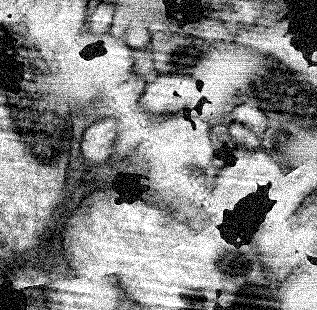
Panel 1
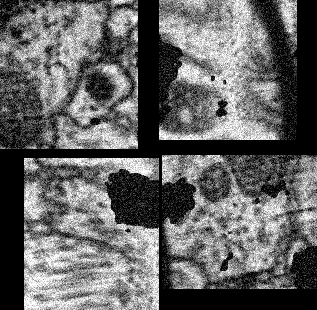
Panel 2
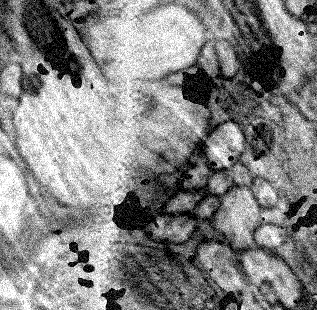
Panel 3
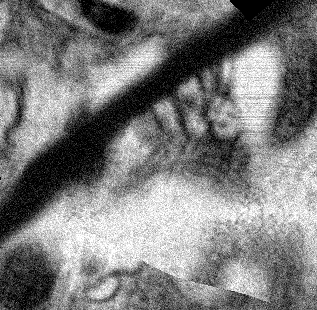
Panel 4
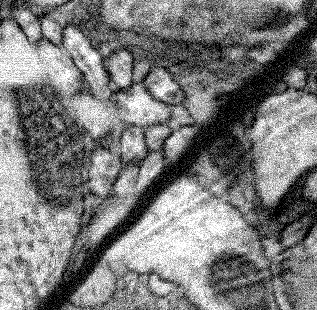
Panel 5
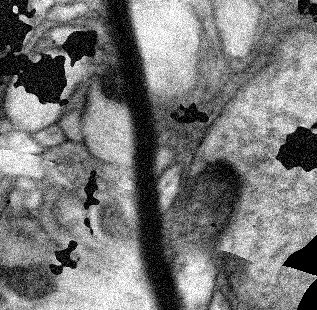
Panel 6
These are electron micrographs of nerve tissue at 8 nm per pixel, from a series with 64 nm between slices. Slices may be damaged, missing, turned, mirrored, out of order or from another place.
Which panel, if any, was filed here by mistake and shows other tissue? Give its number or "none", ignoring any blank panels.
2

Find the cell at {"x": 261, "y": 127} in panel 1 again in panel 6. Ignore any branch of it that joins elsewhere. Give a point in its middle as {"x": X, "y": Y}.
{"x": 15, "y": 143}

